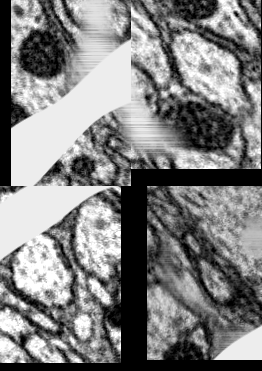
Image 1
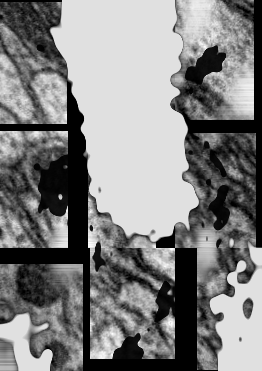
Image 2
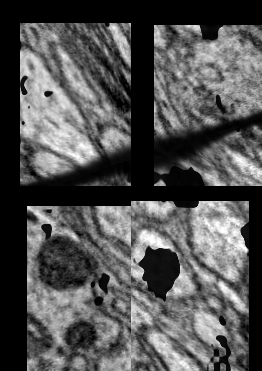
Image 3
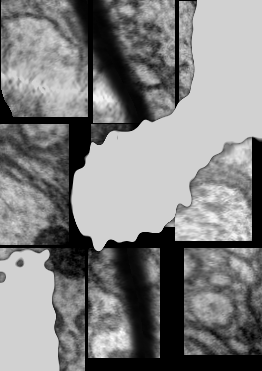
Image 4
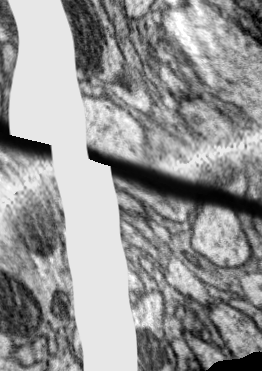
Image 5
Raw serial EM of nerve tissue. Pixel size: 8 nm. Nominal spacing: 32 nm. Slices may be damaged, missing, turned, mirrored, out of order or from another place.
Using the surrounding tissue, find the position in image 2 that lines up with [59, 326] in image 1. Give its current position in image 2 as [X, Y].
[207, 317]

